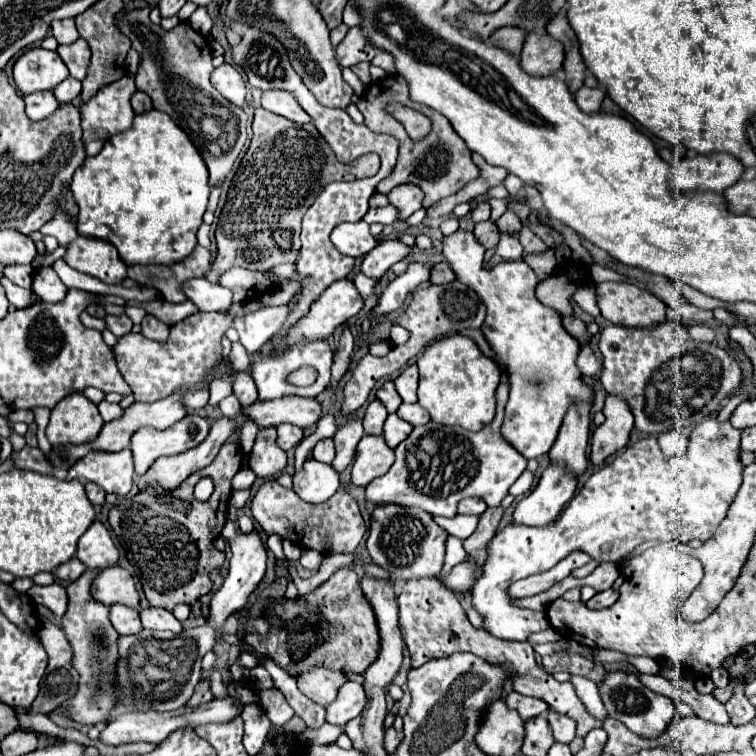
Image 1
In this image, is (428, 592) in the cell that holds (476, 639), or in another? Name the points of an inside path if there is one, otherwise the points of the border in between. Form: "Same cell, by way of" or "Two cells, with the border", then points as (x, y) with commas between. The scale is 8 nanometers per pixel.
Same cell, by way of (439, 593)

